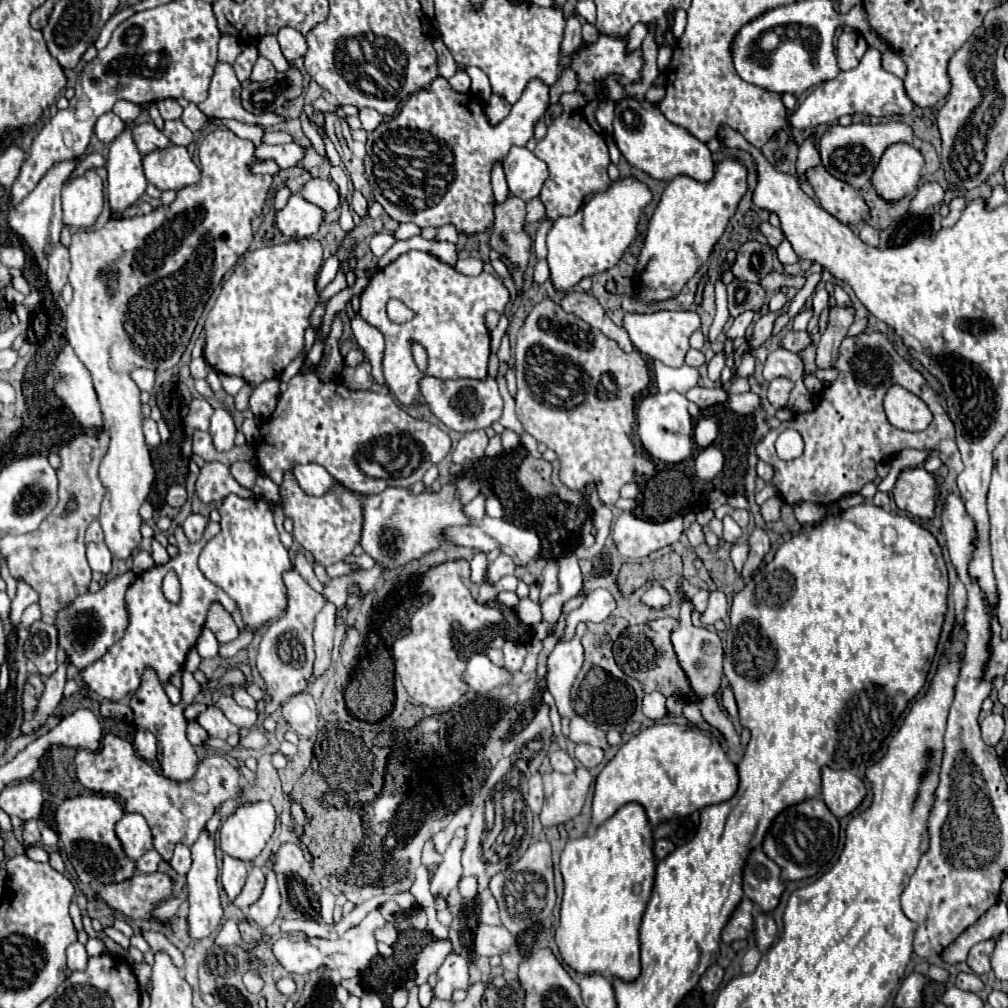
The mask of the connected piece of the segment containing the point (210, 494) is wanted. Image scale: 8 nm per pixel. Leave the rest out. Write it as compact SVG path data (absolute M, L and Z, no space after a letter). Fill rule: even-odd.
M210 461L202 467L198 481L196 481L196 493L198 497L202 497L204 503L216 501L220 503L226 495L234 493L234 495L242 495L246 499L252 499L254 493L244 489L230 473L230 467L220 463L220 461Z

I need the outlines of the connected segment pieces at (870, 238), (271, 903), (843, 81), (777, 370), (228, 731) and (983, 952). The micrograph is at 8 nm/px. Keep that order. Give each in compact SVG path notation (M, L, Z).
M864 223L860 229L860 239L866 243L874 243L878 245L878 229L874 229L870 223Z
M270 857L270 861L268 861L266 887L262 891L262 897L248 909L248 917L260 929L266 929L274 923L274 919L278 917L278 907L280 907L280 893L278 893L278 885L276 885L276 875L270 869L272 863L274 863L274 857Z
M868 47L864 57L860 59L860 65L852 71L840 71L838 77L818 85L798 107L798 111L790 117L792 127L796 129L808 129L816 127L820 123L834 123L842 115L852 113L866 113L874 117L892 117L892 115L906 115L914 109L914 103L910 103L910 97L906 95L902 81L884 71L880 63L880 51L876 47Z
M776 349L772 351L768 357L766 357L766 363L764 363L764 379L766 381L772 381L776 377L788 377L792 381L798 381L804 373L804 363L802 359L792 353L792 351L786 351L786 349Z
M210 705L208 711L204 711L196 721L208 731L210 737L226 739L226 737L238 733L238 727L236 727L234 723L230 723L230 721L226 719L226 715L222 715L222 711L218 711L216 705Z
M984 941L984 943L978 943L970 949L968 953L968 967L976 973L976 975L984 975L990 971L990 951L994 949L994 941Z

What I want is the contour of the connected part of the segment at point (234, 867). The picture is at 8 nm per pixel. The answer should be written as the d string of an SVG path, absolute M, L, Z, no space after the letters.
M224 855L224 865L222 865L222 887L228 895L230 901L234 901L238 897L238 893L244 887L248 875L248 865L242 863L240 859L230 859L228 855Z

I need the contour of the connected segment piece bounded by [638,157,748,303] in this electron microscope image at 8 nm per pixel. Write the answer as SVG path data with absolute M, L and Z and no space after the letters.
M726 157L716 163L716 173L708 183L700 183L686 175L678 175L668 183L650 219L644 249L638 257L638 271L642 271L642 299L650 299L652 303L674 297L686 281L694 277L710 257L710 251L724 233L730 217L736 213L736 207L748 189L746 177L746 165L736 157Z

